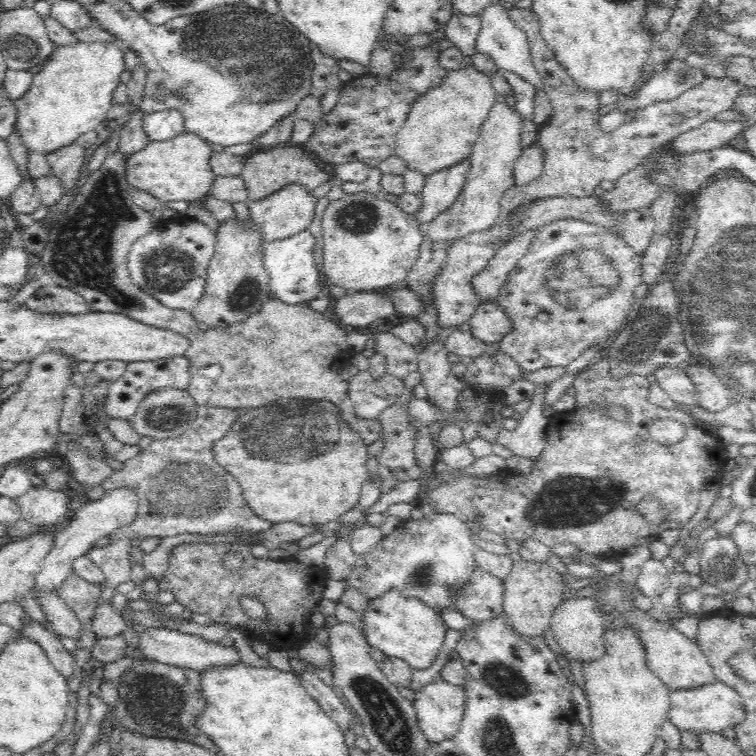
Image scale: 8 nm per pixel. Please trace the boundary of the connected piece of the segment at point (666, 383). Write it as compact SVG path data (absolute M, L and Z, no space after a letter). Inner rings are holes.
M671 366L658 368L654 375L660 388L675 403L700 407L698 405L698 393L696 393L692 379L687 375L686 371L679 370L677 366Z

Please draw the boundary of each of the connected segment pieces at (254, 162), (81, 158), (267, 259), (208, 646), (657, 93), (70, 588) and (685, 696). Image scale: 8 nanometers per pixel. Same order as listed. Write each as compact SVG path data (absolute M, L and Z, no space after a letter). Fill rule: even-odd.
M297 144L251 152L244 160L245 164L240 175L248 189L249 201L260 201L292 182L299 182L308 192L313 192L315 188L329 180L328 172L321 170L305 148Z
M72 143L46 154L46 159L52 167L51 174L61 180L66 192L78 184L80 170L87 163L86 149L78 143Z
M309 229L302 230L284 240L276 240L265 245L262 252L265 272L269 274L268 288L275 298L286 304L308 303L323 289L314 258L316 239Z
M164 627L149 628L139 633L139 648L137 656L152 659L164 664L186 667L198 672L216 668L216 666L236 666L242 664L242 658L234 645L223 646L218 642L208 641L198 635L184 634L180 631L170 630Z
M670 60L666 68L658 69L636 93L636 96L620 95L616 108L629 115L631 110L650 106L655 102L666 102L678 98L682 93L700 84L707 75L704 71L690 66L686 60Z
M74 573L58 588L61 599L73 610L84 629L90 629L101 592L99 584L88 582Z
M716 681L688 690L672 690L669 694L671 705L668 718L682 732L718 732L724 728L733 727L744 720L746 711L744 701L738 691Z

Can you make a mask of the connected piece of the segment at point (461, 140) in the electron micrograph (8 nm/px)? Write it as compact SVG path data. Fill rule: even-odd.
M472 65L464 70L448 71L440 86L428 89L420 100L412 104L408 118L397 134L395 154L406 162L410 170L417 170L426 177L457 165L470 156L472 147L480 136L480 128L494 104L496 104L496 91L492 87L492 77L489 73L478 72Z

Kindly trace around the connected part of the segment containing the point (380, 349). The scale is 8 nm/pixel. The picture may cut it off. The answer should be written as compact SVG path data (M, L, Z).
M391 330L377 333L374 338L374 350L385 357L388 373L404 379L418 370L419 354L414 349L414 345L405 343Z

